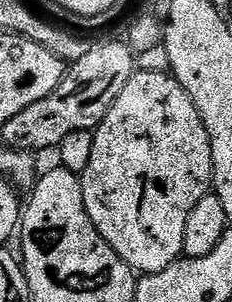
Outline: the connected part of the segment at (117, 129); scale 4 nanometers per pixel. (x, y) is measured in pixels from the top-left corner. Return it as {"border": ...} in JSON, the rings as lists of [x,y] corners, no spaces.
{"border":[[[135,71],[134,77],[128,82],[128,86],[124,86],[124,90],[120,90],[120,98],[116,98],[116,102],[112,102],[108,114],[101,120],[97,128],[93,129],[93,134],[92,158],[88,161],[88,166],[80,173],[84,206],[88,210],[88,218],[92,218],[92,222],[98,233],[104,238],[104,242],[108,242],[108,246],[112,246],[112,250],[116,250],[119,258],[128,267],[134,269],[135,273],[151,276],[152,274],[160,274],[160,270],[168,270],[168,266],[175,264],[183,255],[184,229],[188,222],[188,214],[192,214],[192,210],[195,208],[196,202],[200,202],[200,198],[211,195],[214,182],[212,146],[208,138],[208,130],[204,126],[192,98],[184,90],[184,86],[180,86],[178,79],[169,71]]]}

